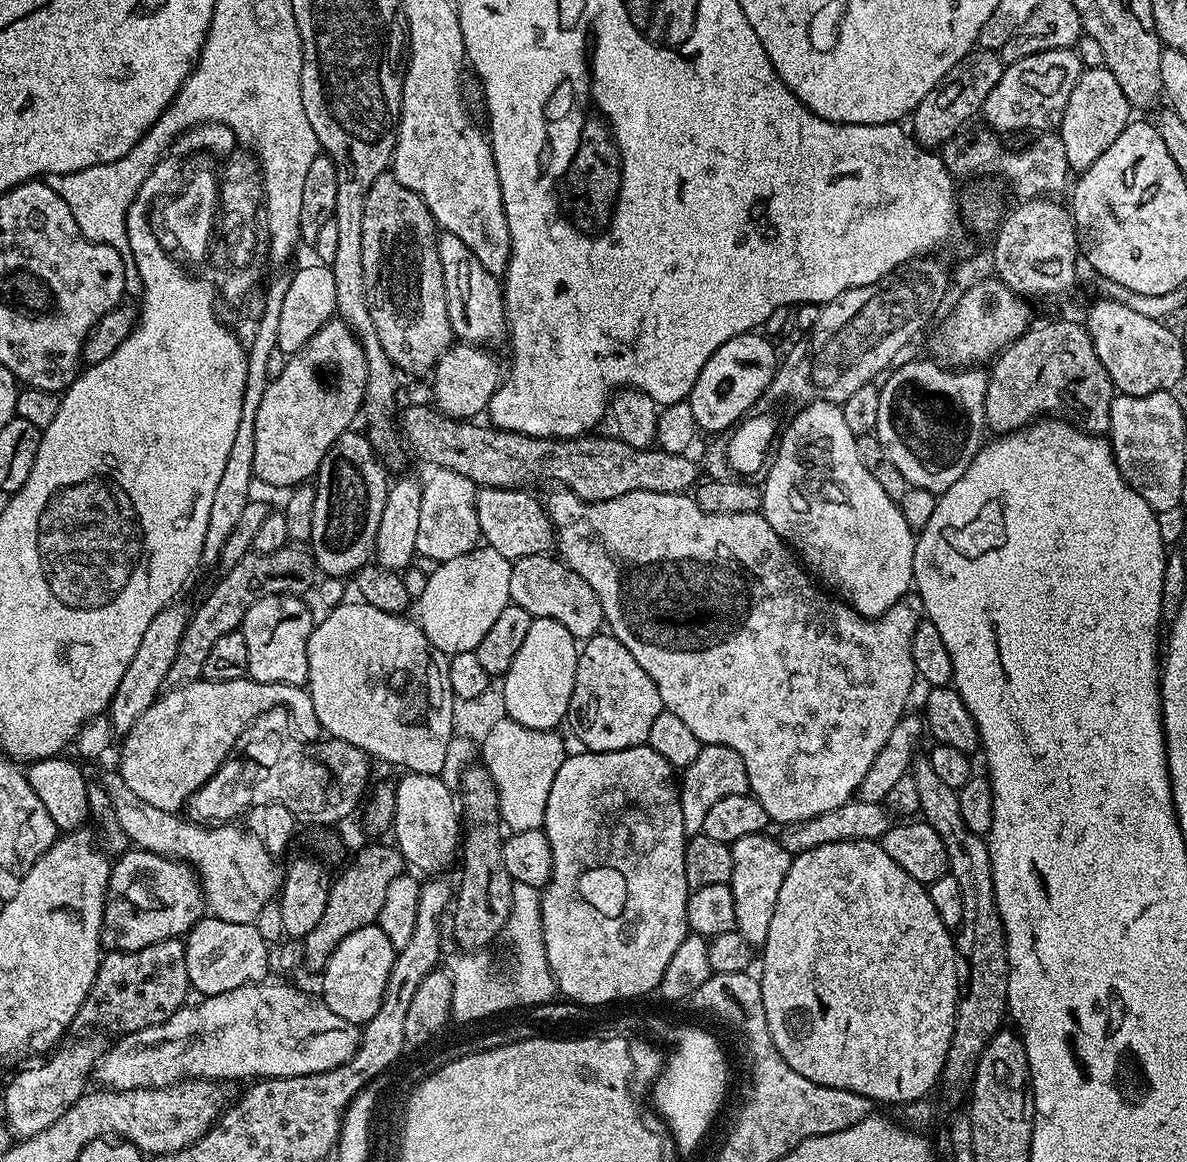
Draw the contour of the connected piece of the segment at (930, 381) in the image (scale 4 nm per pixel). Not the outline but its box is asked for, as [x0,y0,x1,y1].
[874,359,988,494]

